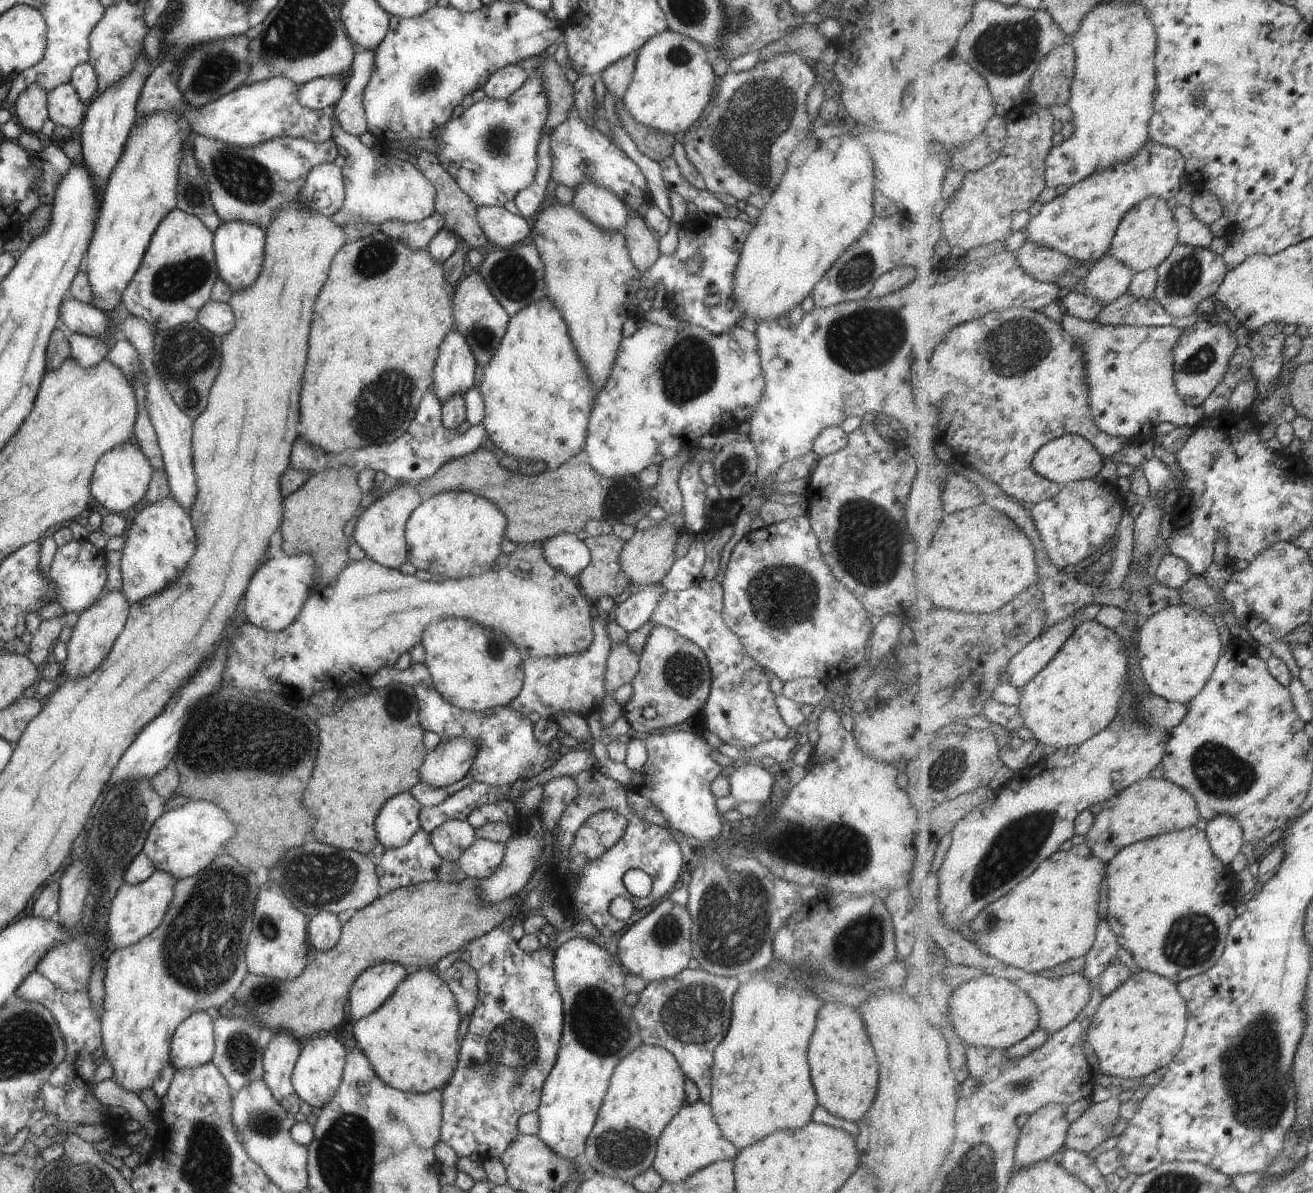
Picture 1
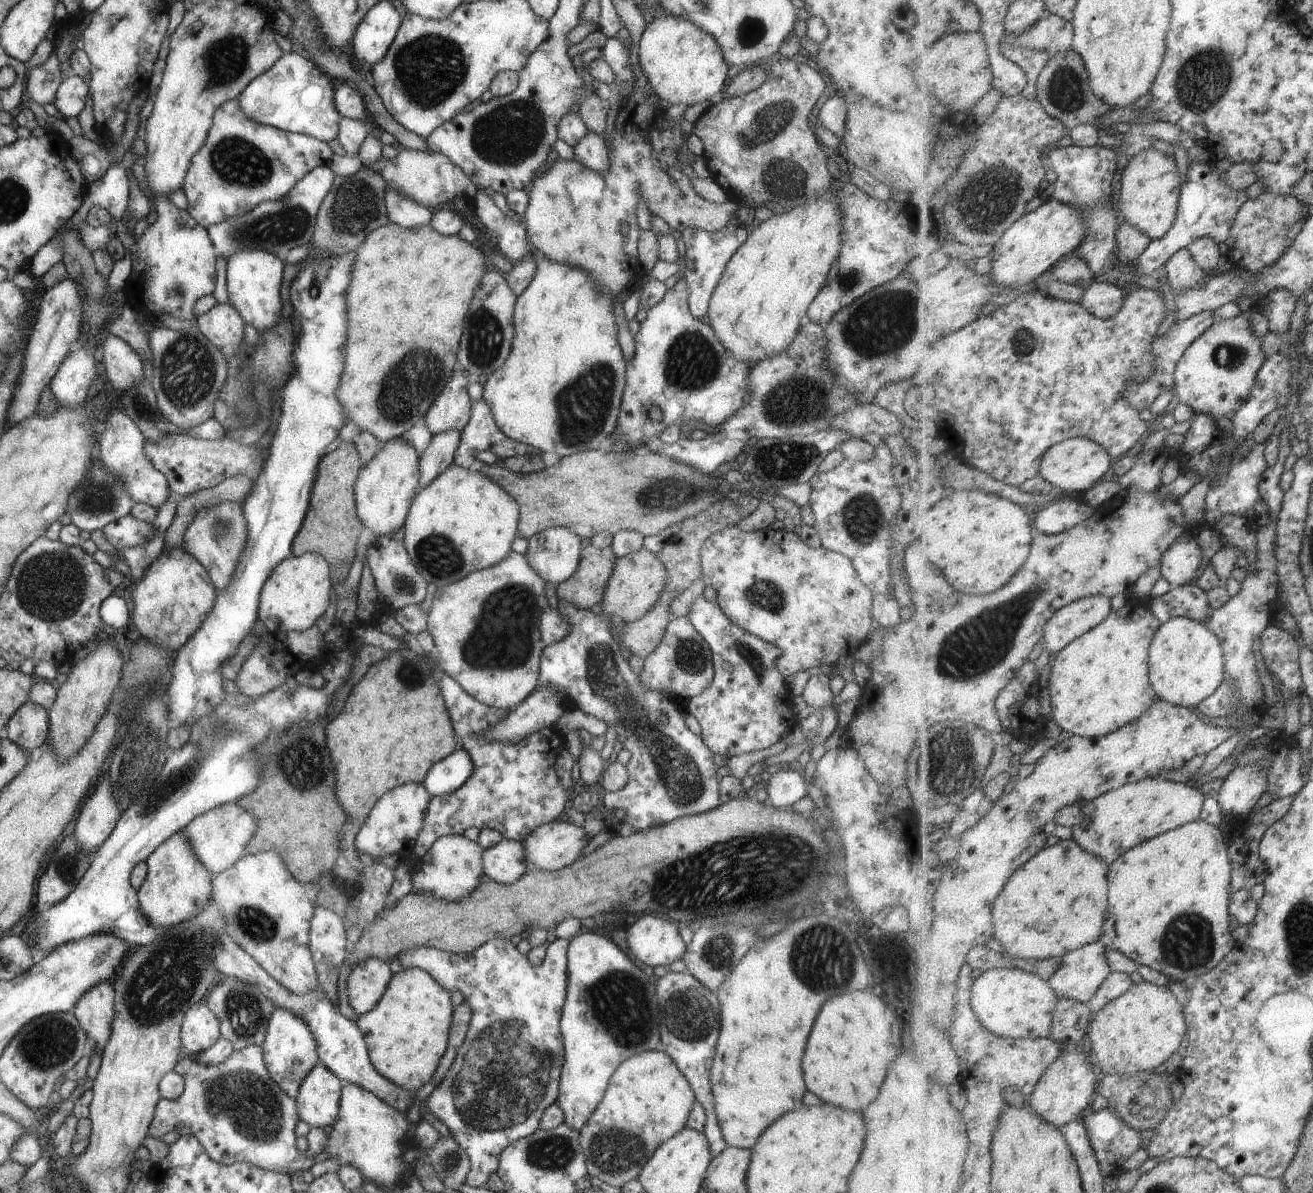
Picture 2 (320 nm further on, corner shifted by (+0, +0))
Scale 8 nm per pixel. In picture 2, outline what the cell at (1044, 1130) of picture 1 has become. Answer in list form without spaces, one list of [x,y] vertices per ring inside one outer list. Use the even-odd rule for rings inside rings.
[[[1069,1045],[1068,1048],[1063,1048],[1062,1055],[1049,1066],[1043,1078],[1036,1084],[1036,1090],[1027,1099],[1028,1103],[1045,1121],[1049,1121],[1058,1129],[1068,1122],[1075,1121],[1079,1117],[1079,1112],[1085,1112],[1091,1106],[1097,1093],[1097,1072],[1091,1067],[1087,1054],[1081,1052],[1079,1046]]]

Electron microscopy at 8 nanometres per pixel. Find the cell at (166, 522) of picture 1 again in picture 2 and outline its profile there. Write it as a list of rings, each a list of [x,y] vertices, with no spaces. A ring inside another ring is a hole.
[[[183,546],[163,548],[143,576],[136,583],[131,583],[131,622],[138,636],[169,651],[177,652],[213,608],[216,588],[209,572],[193,556],[185,553]]]

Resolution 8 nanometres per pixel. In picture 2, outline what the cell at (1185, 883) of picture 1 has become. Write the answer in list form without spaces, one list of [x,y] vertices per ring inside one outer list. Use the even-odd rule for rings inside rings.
[[[1196,820],[1185,826],[1170,830],[1158,837],[1152,838],[1142,845],[1121,854],[1121,858],[1110,864],[1108,874],[1109,887],[1109,908],[1107,919],[1104,924],[1104,936],[1112,940],[1112,947],[1121,954],[1128,956],[1131,960],[1137,961],[1140,965],[1163,973],[1169,979],[1176,981],[1185,981],[1189,978],[1198,978],[1205,973],[1211,972],[1217,968],[1227,955],[1238,945],[1233,940],[1231,934],[1230,907],[1232,904],[1232,860],[1228,855],[1229,842],[1225,833],[1219,829],[1219,826],[1211,825],[1205,821]]]

